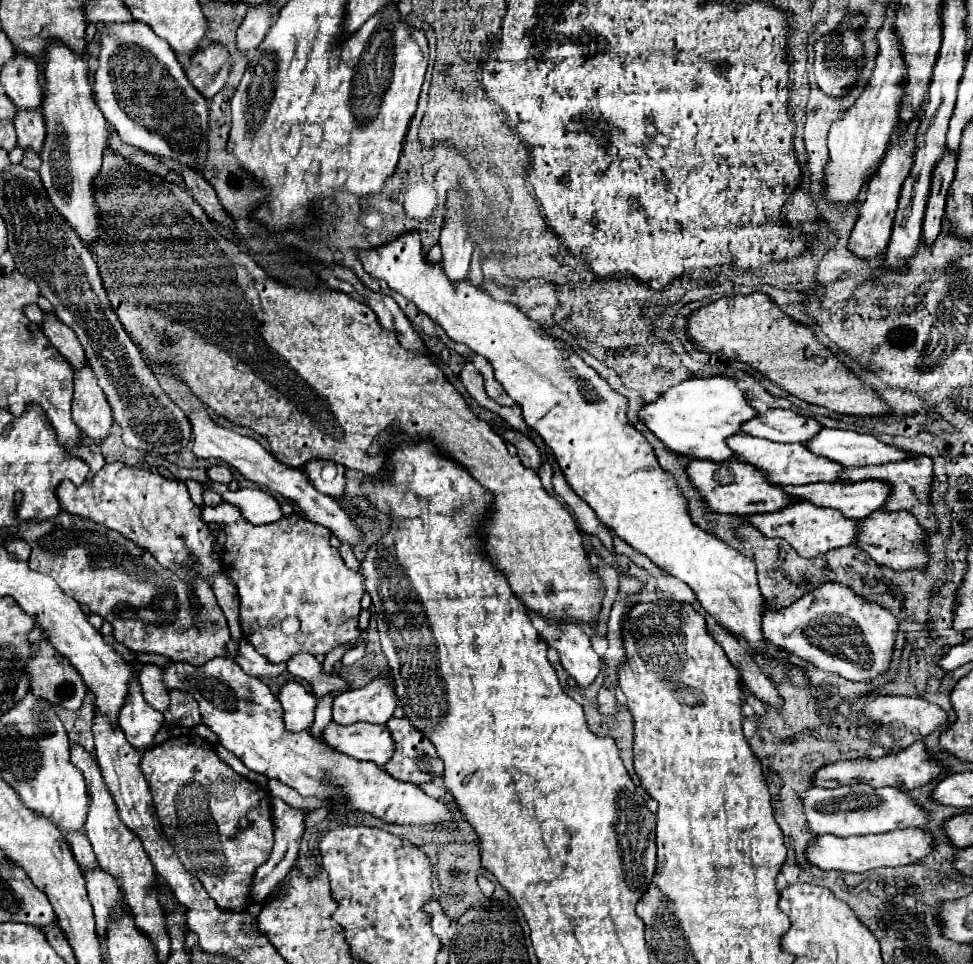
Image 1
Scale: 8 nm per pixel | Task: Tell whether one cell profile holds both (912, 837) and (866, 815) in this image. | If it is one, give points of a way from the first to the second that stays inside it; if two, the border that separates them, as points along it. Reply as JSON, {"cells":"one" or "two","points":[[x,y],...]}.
{"cells":"two","points":[[817,836],[833,834],[834,836],[848,837],[883,834],[884,832],[893,832],[897,829],[911,827],[926,829]]}

